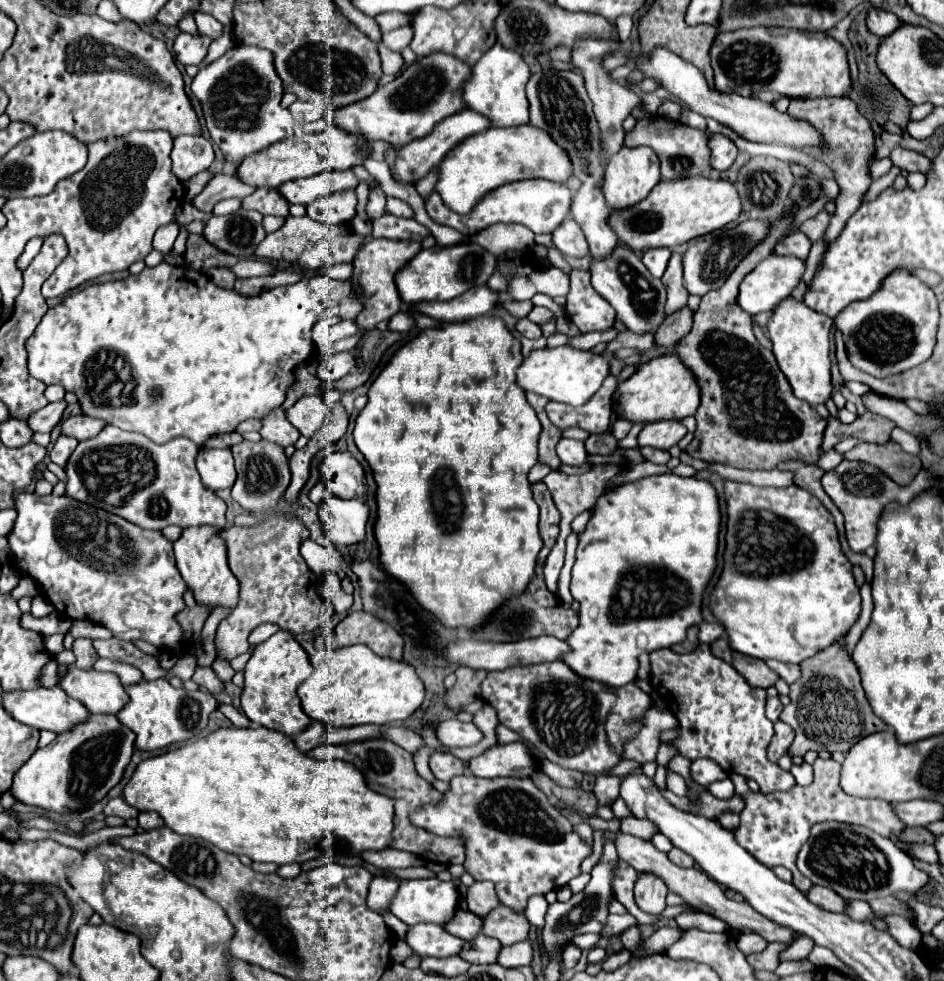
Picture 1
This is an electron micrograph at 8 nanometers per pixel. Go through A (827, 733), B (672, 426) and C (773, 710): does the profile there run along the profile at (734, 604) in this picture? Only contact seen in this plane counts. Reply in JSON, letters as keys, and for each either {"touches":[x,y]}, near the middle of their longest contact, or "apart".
{"A":{"touches":[821,651]},"B":"apart","C":"apart"}

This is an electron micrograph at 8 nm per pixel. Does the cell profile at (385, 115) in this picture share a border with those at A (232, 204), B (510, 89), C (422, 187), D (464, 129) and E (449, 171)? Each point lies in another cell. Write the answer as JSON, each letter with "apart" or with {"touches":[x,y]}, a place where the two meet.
{"A":"apart","B":{"touches":[460,88]},"C":"apart","D":{"touches":[432,128]},"E":"apart"}

